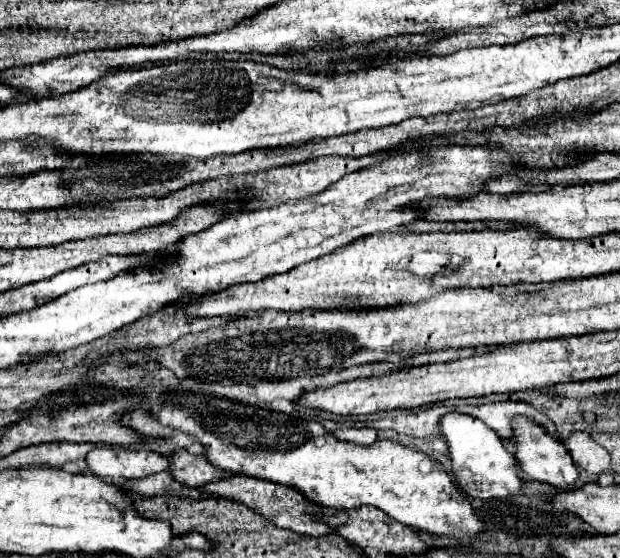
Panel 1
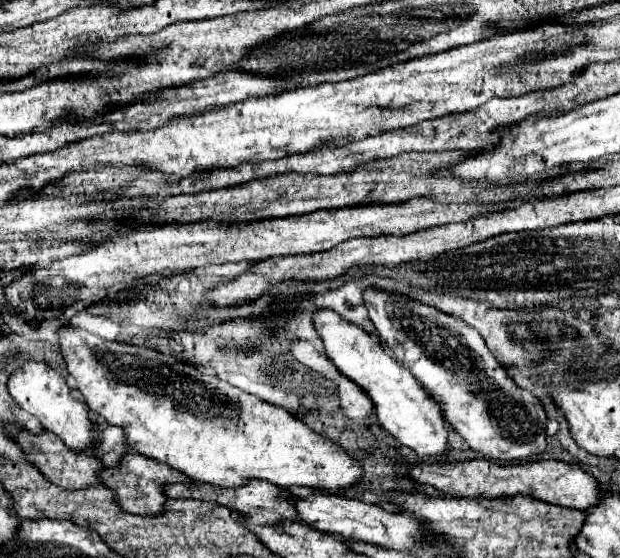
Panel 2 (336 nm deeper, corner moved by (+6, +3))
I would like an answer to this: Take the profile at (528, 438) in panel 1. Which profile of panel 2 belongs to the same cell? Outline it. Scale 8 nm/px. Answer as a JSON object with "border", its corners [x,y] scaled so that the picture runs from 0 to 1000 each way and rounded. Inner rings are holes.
{"border":[[[592,518],[585,532],[615,611],[644,651],[663,661],[685,701],[715,719],[721,758],[763,808],[795,826],[840,826],[876,808],[882,758],[876,722],[818,676],[763,586],[647,529]]]}

